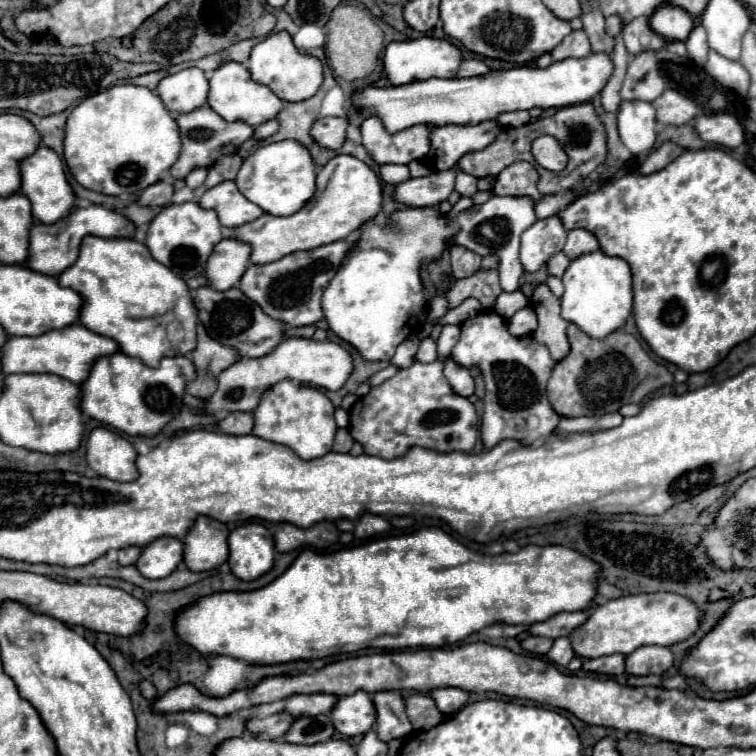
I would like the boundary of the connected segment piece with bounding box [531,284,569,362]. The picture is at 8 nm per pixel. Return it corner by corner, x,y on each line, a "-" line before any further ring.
539,284
531,298
531,308
539,318
539,328
535,330
535,338
539,344
549,348
549,354
555,362
563,360
569,354
567,336
561,334
561,314
559,314
559,298
551,294
545,284

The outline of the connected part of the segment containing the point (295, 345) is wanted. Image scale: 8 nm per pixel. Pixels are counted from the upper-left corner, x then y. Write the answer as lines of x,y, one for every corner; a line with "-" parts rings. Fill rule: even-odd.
287,338
271,354
263,358
241,358
217,378
217,392
205,400
207,414
219,412
253,412
261,396
281,380
293,380
305,386
339,390
353,372
351,354
335,342
317,342
313,338

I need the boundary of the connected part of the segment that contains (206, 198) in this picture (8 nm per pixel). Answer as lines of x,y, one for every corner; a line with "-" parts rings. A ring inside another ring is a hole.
221,182
221,184
209,188
203,194
199,206
207,208
207,210
209,208
215,210
221,226
229,226
229,228
237,228
241,224
253,222
255,218
259,218
263,214
263,210
257,204
249,202
239,192
235,182

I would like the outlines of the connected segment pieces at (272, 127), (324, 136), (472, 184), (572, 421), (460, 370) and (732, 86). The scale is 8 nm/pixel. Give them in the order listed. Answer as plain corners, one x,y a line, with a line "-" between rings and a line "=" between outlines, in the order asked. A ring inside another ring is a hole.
273,118
273,120
269,120
269,122
261,124
261,126
257,126
255,138
269,138
269,136
273,136
273,134
277,132
277,128
279,128
279,124
277,124
277,120
=
333,116
333,118
321,118
313,124
311,128
311,136
315,138
315,142
323,148
329,150
339,150
345,142
345,132
347,132
349,120
343,116
=
459,170
457,172
457,182
455,182
455,190
461,194
461,196
473,196
477,192
477,178
=
619,412
605,414
605,416
577,416
577,418
561,418
557,430
559,432
593,432
593,430
607,430
615,428
623,422
=
445,360
445,376
451,384
451,388
459,396
471,396
473,394
473,378
467,368
455,364
453,360
=
711,52
707,64
705,64
705,72
715,78
723,88
733,90
739,96
747,96
749,92
749,74
745,72
745,68
739,62
727,60
725,56
719,56
717,52

